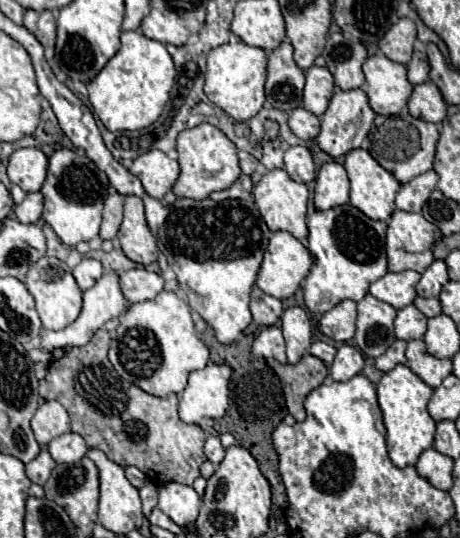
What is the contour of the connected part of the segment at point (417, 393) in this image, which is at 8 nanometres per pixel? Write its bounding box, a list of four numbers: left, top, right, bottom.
[377,364,435,468]

